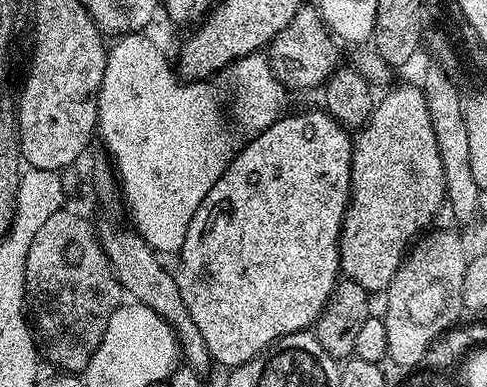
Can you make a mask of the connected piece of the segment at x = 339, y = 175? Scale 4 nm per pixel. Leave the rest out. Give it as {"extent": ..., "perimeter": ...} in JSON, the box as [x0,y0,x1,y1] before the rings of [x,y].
{"extent":[175,108,354,368],"perimeter":[[[324,108],[307,110],[303,114],[291,113],[286,113],[277,122],[268,126],[262,134],[248,139],[233,155],[223,176],[213,185],[211,192],[207,192],[195,216],[191,216],[191,224],[187,228],[187,240],[183,240],[183,248],[176,259],[178,262],[177,270],[175,266],[175,277],[179,284],[179,296],[183,296],[183,304],[187,304],[187,312],[191,312],[191,320],[195,320],[199,332],[203,332],[203,340],[207,340],[210,359],[216,365],[218,362],[219,365],[225,366],[224,368],[247,364],[247,360],[268,350],[278,338],[300,330],[309,330],[328,306],[334,290],[337,289],[341,274],[341,257],[339,256],[341,225],[345,219],[345,209],[349,206],[354,139],[350,131],[340,126]]]}

